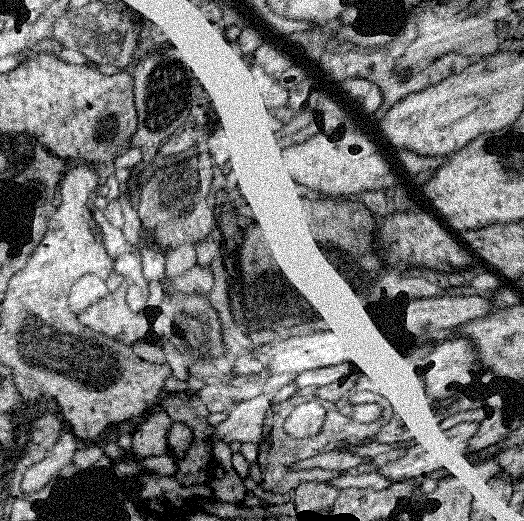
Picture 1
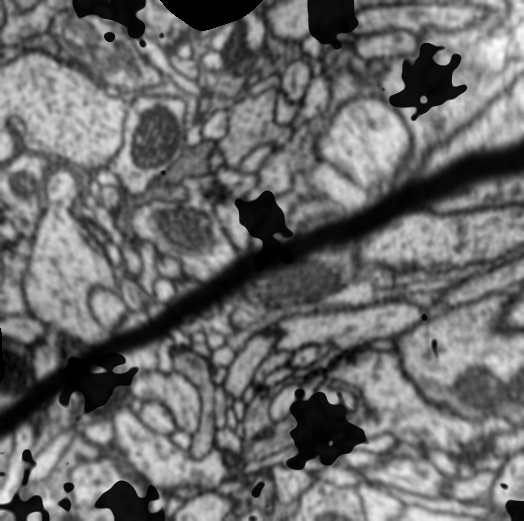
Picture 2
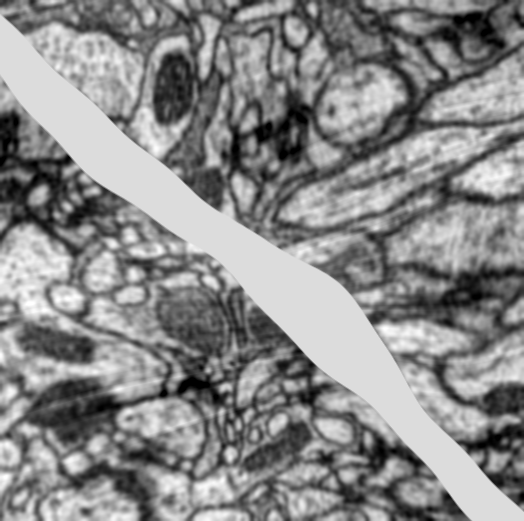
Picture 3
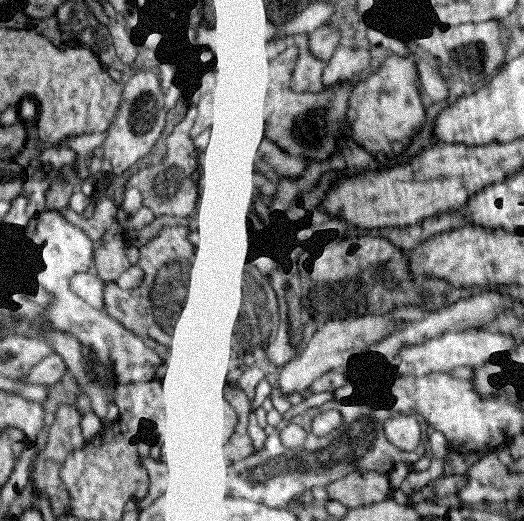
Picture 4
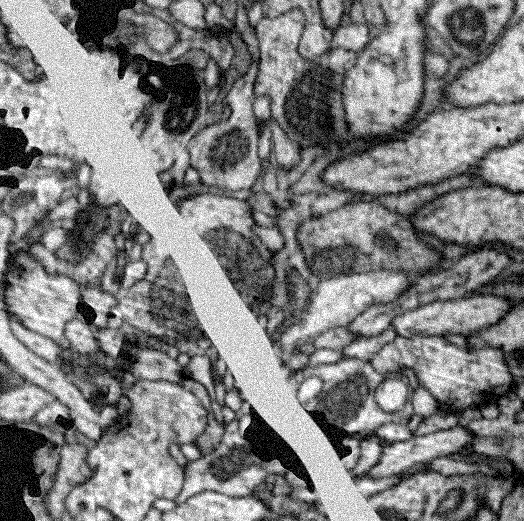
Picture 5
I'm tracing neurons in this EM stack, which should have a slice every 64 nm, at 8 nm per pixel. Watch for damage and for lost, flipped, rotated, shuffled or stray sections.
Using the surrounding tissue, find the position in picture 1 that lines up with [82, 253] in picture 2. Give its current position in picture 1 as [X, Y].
[83, 250]

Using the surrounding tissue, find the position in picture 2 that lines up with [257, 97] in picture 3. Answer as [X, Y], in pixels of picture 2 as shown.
[259, 146]

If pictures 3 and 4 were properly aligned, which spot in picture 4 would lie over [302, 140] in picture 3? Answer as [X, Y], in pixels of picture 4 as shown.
[331, 137]

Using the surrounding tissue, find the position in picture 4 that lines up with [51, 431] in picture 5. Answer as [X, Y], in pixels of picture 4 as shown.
[53, 387]

